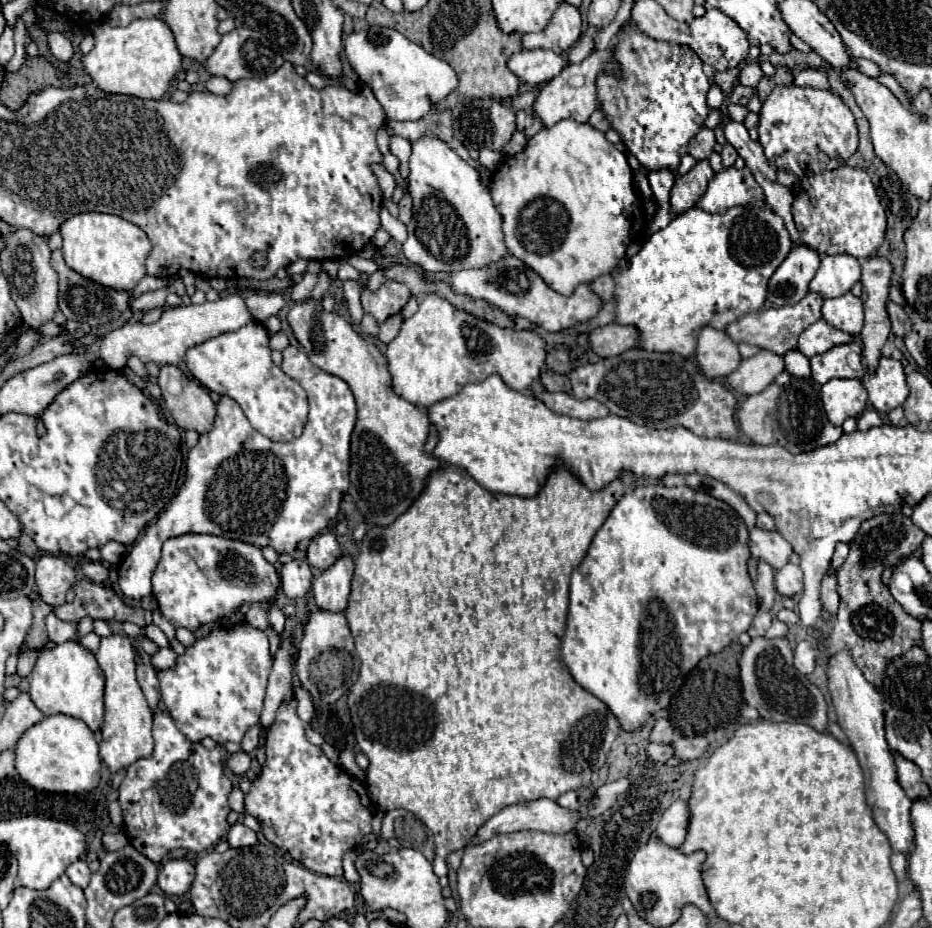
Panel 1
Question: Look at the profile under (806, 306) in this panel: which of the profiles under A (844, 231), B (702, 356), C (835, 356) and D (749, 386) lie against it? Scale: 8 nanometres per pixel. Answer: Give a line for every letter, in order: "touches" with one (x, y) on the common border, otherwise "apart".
A: apart
B: touches (730, 338)
C: apart
D: touches (771, 351)

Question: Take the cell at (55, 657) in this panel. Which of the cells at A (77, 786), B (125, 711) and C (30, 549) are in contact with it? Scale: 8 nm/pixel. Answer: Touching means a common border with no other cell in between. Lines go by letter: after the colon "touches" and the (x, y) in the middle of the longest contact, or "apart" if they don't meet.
A: touches (73, 717)
B: touches (103, 688)
C: apart

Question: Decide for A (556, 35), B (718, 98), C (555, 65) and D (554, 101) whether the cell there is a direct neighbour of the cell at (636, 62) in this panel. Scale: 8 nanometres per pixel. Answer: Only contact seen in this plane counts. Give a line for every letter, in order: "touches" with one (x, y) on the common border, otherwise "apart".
A: apart
B: touches (706, 97)
C: apart
D: touches (608, 73)

